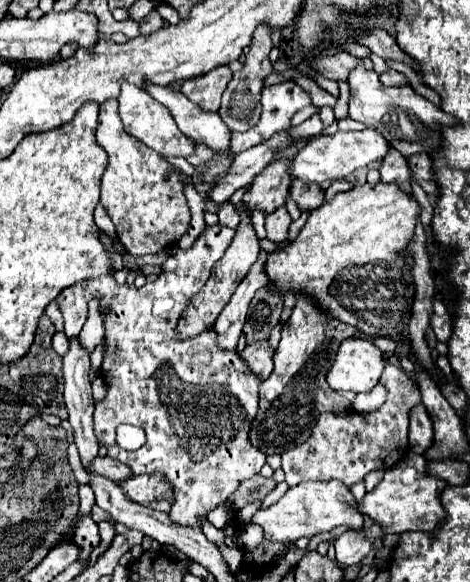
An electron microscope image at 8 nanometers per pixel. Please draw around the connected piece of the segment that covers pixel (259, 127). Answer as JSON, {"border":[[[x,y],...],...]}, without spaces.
{"border":[[[294,81],[266,87],[262,91],[260,121],[244,133],[232,131],[230,133],[230,151],[234,155],[238,155],[254,145],[260,145],[262,141],[270,139],[272,135],[276,135],[280,131],[288,131],[292,115],[310,103],[312,103],[310,95]]]}

